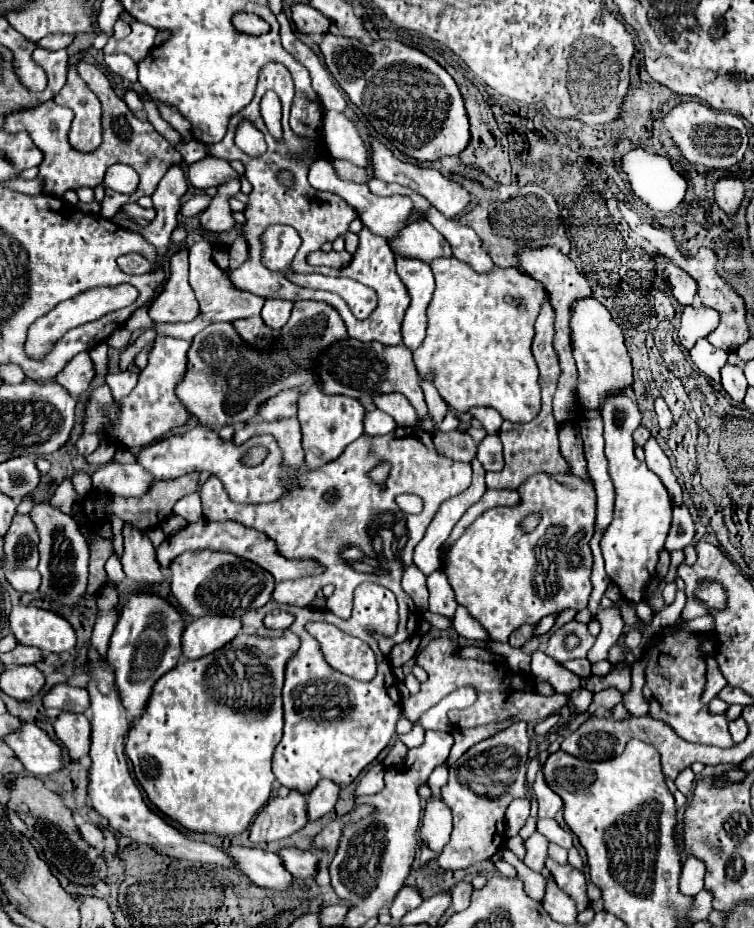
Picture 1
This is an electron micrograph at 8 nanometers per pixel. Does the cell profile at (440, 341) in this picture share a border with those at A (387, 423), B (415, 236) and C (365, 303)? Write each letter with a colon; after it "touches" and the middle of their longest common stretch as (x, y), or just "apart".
A: apart
B: touches (440, 257)
C: apart

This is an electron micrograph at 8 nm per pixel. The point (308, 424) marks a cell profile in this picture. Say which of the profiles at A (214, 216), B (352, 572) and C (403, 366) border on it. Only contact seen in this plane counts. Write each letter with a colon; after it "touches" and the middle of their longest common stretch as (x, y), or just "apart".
A: apart
B: touches (304, 452)
C: touches (339, 394)

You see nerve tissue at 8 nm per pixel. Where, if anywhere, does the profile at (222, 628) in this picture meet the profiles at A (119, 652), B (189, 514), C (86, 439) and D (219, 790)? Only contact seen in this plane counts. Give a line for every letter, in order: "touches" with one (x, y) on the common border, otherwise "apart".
A: touches (181, 643)
B: apart
C: apart
D: touches (213, 652)

